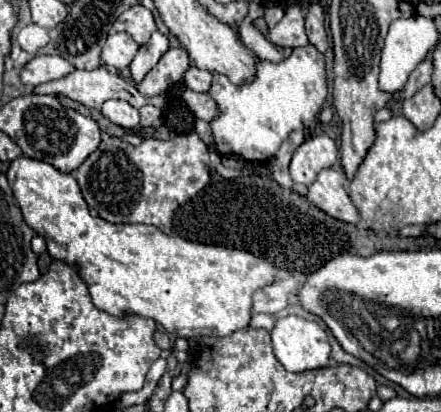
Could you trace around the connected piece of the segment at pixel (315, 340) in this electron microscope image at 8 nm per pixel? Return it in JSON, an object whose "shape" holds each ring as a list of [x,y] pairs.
{"shape":[[[299,316],[279,318],[271,332],[271,340],[273,340],[273,352],[275,352],[277,360],[289,372],[305,372],[305,370],[325,368],[331,362],[331,344],[329,344],[327,332],[323,326],[319,326],[313,320],[305,320]]]}

